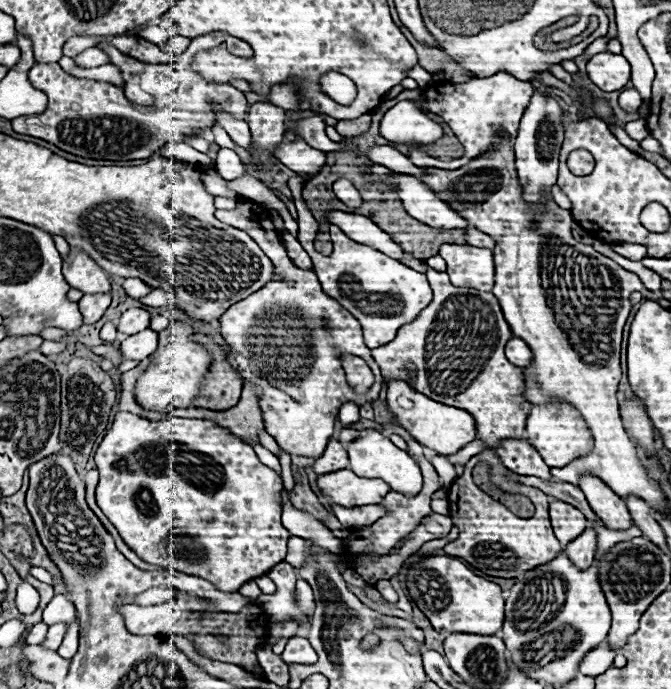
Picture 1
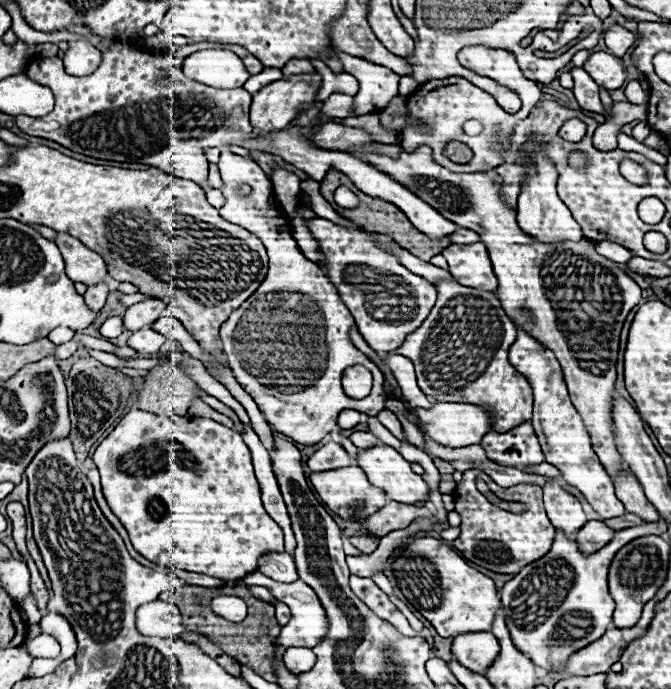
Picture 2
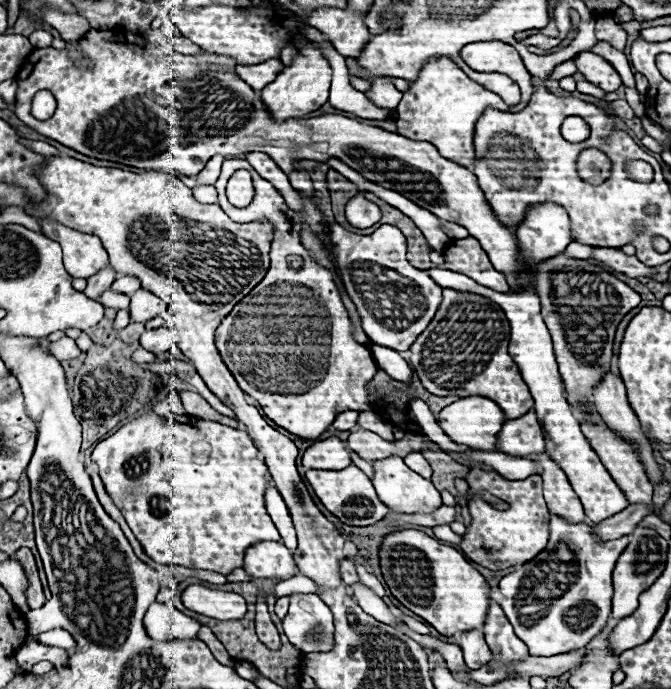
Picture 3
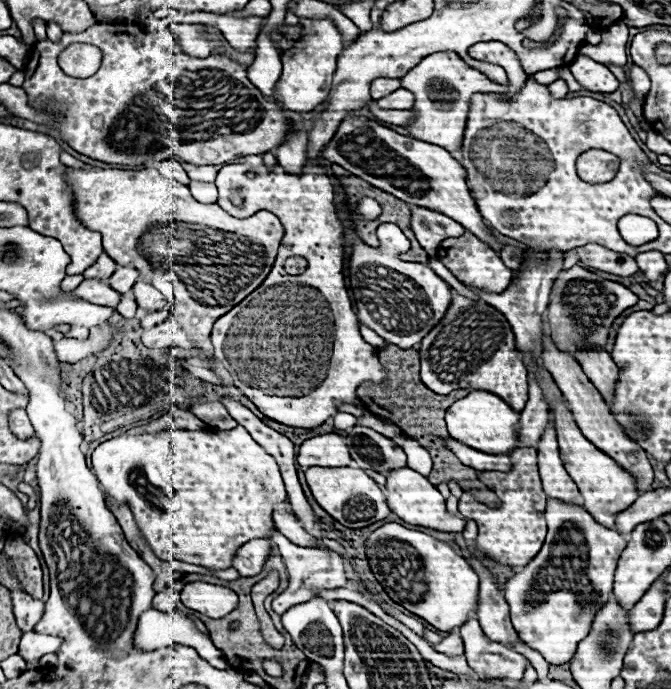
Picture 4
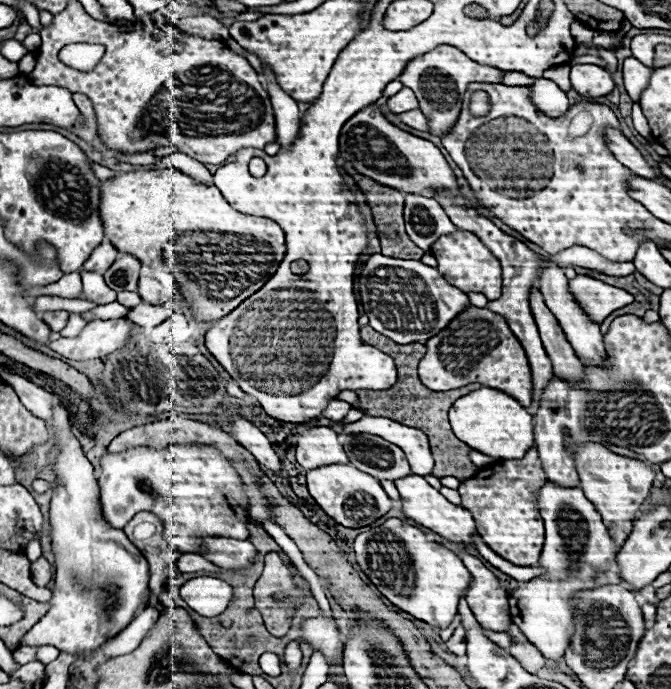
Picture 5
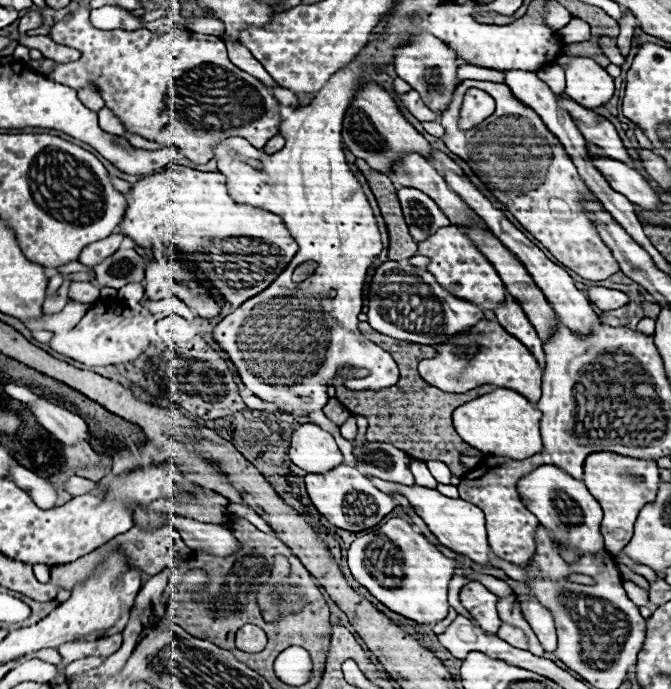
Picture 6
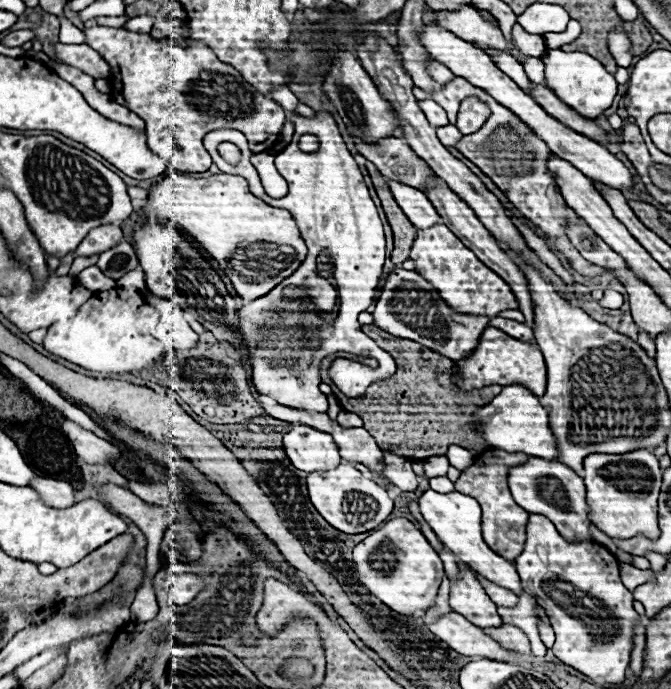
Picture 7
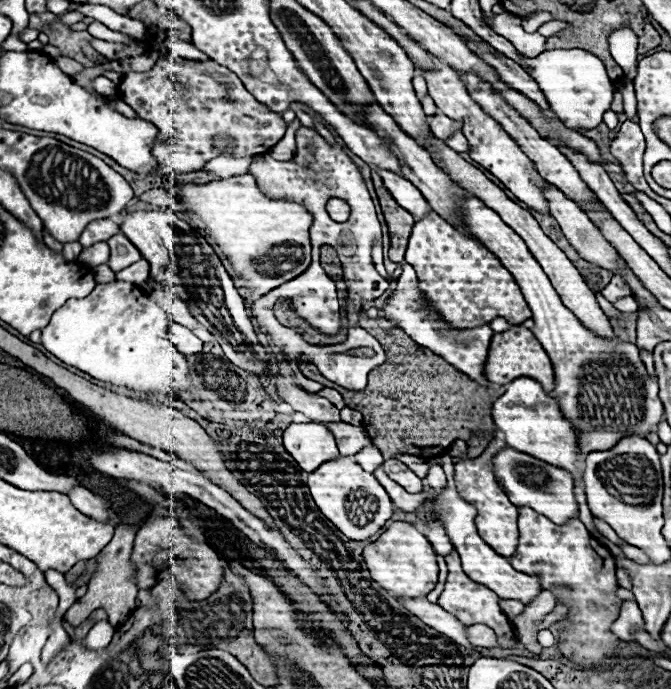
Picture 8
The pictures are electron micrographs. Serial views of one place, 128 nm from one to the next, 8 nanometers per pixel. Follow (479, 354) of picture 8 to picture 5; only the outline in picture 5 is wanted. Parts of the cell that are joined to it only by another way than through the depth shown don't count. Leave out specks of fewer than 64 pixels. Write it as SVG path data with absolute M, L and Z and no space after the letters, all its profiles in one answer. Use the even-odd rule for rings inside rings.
M370 254L368 256L368 260L364 262L364 268L362 268L362 272L360 272L360 278L358 278L358 288L360 288L360 300L362 300L362 308L364 308L364 312L366 312L366 316L370 318L370 326L376 330L376 332L380 332L380 334L384 334L384 336L388 336L390 340L394 340L396 344L414 344L414 342L426 342L426 340L430 340L432 336L436 336L440 330L444 330L446 326L448 326L448 322L450 320L454 320L468 304L470 304L470 300L468 300L468 296L464 294L464 292L460 292L458 288L452 288L442 276L440 276L440 272L436 270L436 268L428 266L428 264L423 264L422 262L408 262L408 260L400 260L400 258L388 258L388 256L382 256L382 254ZM380 266L388 266L388 268L402 268L404 270L404 304L398 304L396 302L396 298L394 296L384 296L384 290L382 290L382 286L384 286L384 282L388 282L388 278L380 278L378 274L376 274L376 268L380 268Z

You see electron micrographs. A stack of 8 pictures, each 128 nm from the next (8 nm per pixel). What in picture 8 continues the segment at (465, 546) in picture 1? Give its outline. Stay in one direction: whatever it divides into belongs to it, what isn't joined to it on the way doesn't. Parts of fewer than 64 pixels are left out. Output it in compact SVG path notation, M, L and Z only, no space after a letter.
M498 434L488 448L472 460L460 460L456 464L456 488L460 492L462 498L466 498L468 502L472 502L478 508L478 516L476 516L476 526L480 536L484 538L484 542L488 546L492 546L500 556L512 556L518 544L518 508L508 500L506 492L500 488L494 470L492 470L492 458L506 448L506 442L502 438L502 434Z

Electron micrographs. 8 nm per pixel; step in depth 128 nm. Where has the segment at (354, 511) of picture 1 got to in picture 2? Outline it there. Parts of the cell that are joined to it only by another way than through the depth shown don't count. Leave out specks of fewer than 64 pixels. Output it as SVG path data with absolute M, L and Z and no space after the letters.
M390 500L384 508L374 512L366 520L360 520L358 524L364 526L370 534L380 538L392 530L406 528L410 522L414 522L418 518L426 518L426 516L432 516L432 512L428 508L414 508L410 504Z

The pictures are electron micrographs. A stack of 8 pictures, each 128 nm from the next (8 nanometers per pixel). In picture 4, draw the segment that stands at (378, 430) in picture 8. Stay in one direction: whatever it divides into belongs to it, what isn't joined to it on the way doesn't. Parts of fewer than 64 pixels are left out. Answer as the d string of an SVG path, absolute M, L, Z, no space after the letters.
M386 346L384 350L380 350L380 362L384 366L386 372L386 380L382 380L380 384L372 384L372 382L364 382L358 388L358 396L362 400L362 406L380 416L386 418L390 422L394 422L398 428L402 428L408 436L412 436L414 440L418 440L432 456L434 460L434 468L432 474L428 476L428 480L432 484L440 484L440 482L448 482L454 480L460 484L460 488L464 492L468 490L478 490L482 486L482 482L478 480L478 472L470 466L464 466L442 442L442 438L450 438L446 424L444 424L444 412L448 410L448 406L460 398L464 398L470 390L454 390L446 396L438 396L432 390L428 390L418 376L418 350L410 348L410 350L400 350L396 346Z

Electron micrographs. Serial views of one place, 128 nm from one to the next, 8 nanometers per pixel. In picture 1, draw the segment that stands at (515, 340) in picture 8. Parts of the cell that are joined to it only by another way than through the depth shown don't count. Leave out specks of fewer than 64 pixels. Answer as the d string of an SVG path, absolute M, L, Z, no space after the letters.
M428 268L426 278L434 292L432 304L428 304L414 322L404 324L392 342L372 350L372 358L382 368L382 376L386 380L410 382L406 366L414 364L414 388L440 404L466 410L474 418L476 438L488 448L496 448L496 444L508 440L508 436L524 438L526 418L532 406L522 398L522 370L504 356L504 346L508 338L512 338L512 332L500 312L496 296L476 288L456 288L450 284L446 272L432 268Z

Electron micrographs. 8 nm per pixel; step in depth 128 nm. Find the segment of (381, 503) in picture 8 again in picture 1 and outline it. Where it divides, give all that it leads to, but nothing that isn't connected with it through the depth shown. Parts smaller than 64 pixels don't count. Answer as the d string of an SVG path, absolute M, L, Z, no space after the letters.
M348 468L320 476L318 486L336 504L342 504L346 508L378 504L388 492L388 484L384 480L362 478Z

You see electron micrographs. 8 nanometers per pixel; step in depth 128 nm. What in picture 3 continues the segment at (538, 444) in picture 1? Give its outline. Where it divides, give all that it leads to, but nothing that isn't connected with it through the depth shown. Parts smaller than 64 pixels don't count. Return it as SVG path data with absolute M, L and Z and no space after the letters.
M432 266L426 272L442 288L456 288L458 292L474 292L474 294L486 296L486 298L494 300L506 312L506 318L510 320L510 326L512 326L512 338L510 338L510 348L508 350L510 350L512 360L520 368L520 374L522 374L524 382L530 388L536 416L538 416L542 428L544 428L544 440L546 440L548 456L564 470L564 474L568 476L574 492L582 500L586 516L594 524L622 512L628 506L626 496L616 486L616 482L612 480L612 476L608 474L608 470L604 468L600 458L596 456L596 452L590 448L586 436L580 430L580 422L574 418L574 414L572 414L572 410L566 402L562 378L560 378L560 372L558 372L558 362L556 362L554 352L552 352L552 340L550 340L550 334L548 334L548 330L544 326L544 320L542 320L542 314L540 314L540 300L538 300L536 292L532 290L532 278L528 274L522 276L524 290L520 290L518 294L516 292L514 294L510 294L510 292L500 294L500 292L488 290L488 288L472 282L464 274L458 274L458 272L440 268L440 266Z

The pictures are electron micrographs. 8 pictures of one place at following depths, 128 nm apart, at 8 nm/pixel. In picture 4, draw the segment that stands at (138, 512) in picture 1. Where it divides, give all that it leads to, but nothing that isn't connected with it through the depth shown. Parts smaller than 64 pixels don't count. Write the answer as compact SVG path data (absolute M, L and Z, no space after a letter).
M242 426L232 430L168 428L152 434L122 434L102 442L92 452L92 468L108 494L116 502L126 502L130 506L156 556L212 570L230 568L238 548L246 542L254 538L272 538L276 530L272 522L272 508L274 504L286 500L286 490L274 458L266 454Z

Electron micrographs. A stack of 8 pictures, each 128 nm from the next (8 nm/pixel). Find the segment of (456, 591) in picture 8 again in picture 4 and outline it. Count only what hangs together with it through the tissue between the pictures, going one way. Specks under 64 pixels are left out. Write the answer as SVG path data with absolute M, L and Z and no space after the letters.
M461 533L453 534L453 537L454 542L462 549L464 558L472 564L472 568L480 576L480 602L478 602L476 618L478 618L483 632L491 641L500 642L500 644L512 648L520 640L518 640L516 630L510 624L508 604L504 602L502 592L496 588L490 572L482 566L480 558L470 556L463 535Z

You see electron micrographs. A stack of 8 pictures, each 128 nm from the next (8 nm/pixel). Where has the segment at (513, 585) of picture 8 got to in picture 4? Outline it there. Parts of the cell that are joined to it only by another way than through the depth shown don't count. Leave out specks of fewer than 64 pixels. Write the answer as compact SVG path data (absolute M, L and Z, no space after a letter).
M396 468L396 470L390 470L386 474L384 494L386 494L388 508L408 524L428 526L428 528L434 528L434 530L440 530L440 532L454 532L454 534L460 534L466 526L464 518L452 516L452 514L446 512L446 500L436 490L436 486L430 484L428 478L424 478L422 474L410 470L410 468Z

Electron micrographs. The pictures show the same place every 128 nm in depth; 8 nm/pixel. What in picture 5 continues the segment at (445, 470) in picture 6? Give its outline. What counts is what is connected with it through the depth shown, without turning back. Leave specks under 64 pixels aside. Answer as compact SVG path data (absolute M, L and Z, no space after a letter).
M364 416L362 420L354 422L354 424L344 424L344 432L352 434L352 432L370 432L370 434L378 434L384 440L396 444L398 448L404 450L412 474L420 474L420 476L428 476L432 472L432 452L428 446L428 438L414 428L408 428L404 424L396 424L388 418L372 418L372 416Z

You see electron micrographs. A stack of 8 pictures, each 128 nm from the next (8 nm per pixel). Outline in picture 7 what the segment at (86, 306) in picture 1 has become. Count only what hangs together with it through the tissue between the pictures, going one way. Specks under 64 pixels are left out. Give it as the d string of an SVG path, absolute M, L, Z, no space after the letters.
M100 226L100 228L94 228L86 238L84 242L76 248L76 256L96 256L96 254L102 254L110 248L114 248L118 242L122 240L122 230L120 226Z

